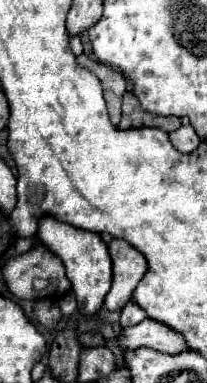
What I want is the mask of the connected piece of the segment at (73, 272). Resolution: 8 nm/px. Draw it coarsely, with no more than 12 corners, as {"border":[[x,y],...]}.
{"border":[[52,218],[38,238],[58,254],[78,312],[100,310],[112,284],[108,244]]}

